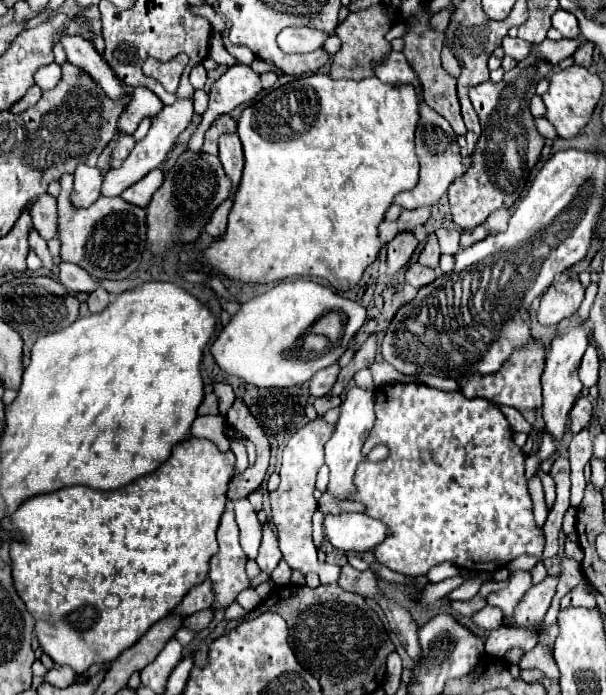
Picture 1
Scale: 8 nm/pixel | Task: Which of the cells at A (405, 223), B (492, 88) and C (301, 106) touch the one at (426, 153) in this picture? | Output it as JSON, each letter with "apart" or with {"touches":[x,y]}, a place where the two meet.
{"A":{"touches":[416,207]},"B":{"touches":[456,177]},"C":{"touches":[415,153]}}

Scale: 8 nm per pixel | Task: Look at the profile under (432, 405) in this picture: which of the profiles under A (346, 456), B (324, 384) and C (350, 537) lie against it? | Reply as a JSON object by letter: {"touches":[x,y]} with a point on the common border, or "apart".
{"A":{"touches":[363,444]},"B":"apart","C":{"touches":[383,523]}}

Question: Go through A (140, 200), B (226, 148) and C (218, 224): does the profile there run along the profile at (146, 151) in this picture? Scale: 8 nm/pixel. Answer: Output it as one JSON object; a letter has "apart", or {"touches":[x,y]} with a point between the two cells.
{"A":{"touches":[138,181]},"B":"apart","C":"apart"}

